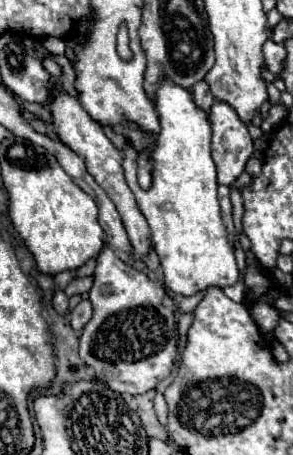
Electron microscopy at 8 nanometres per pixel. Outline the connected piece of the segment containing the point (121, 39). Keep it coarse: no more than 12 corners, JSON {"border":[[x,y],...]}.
{"border":[[125,26],[117,32],[117,54],[123,60],[133,58]]}

